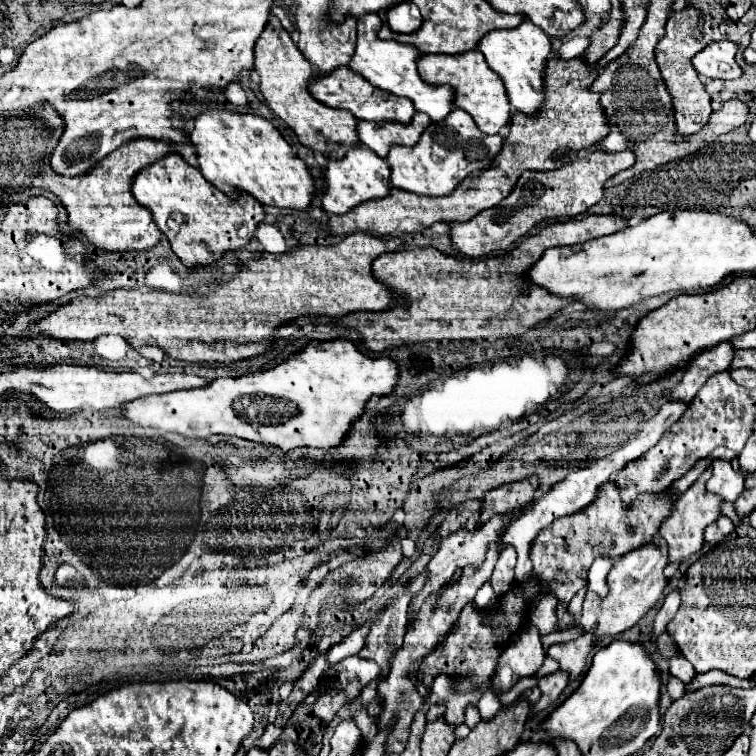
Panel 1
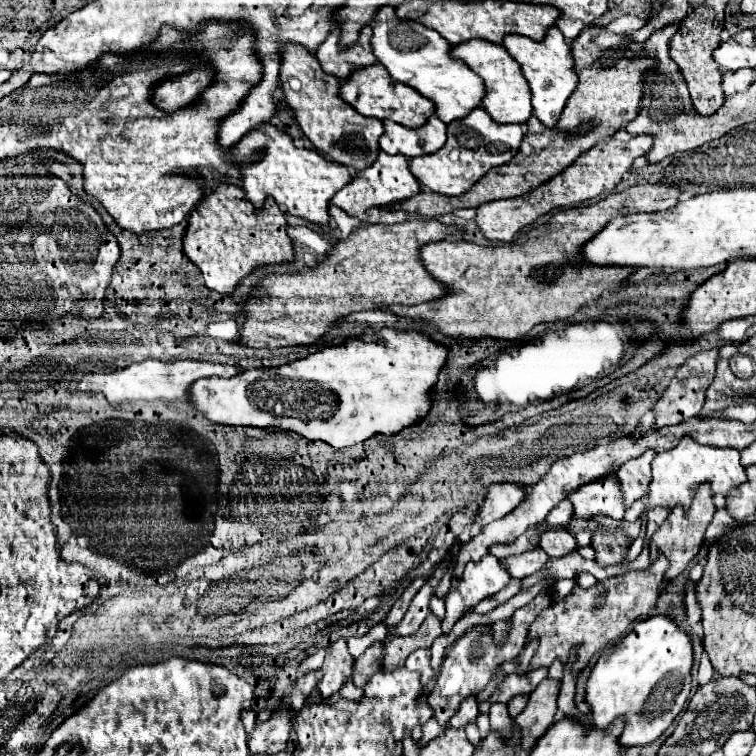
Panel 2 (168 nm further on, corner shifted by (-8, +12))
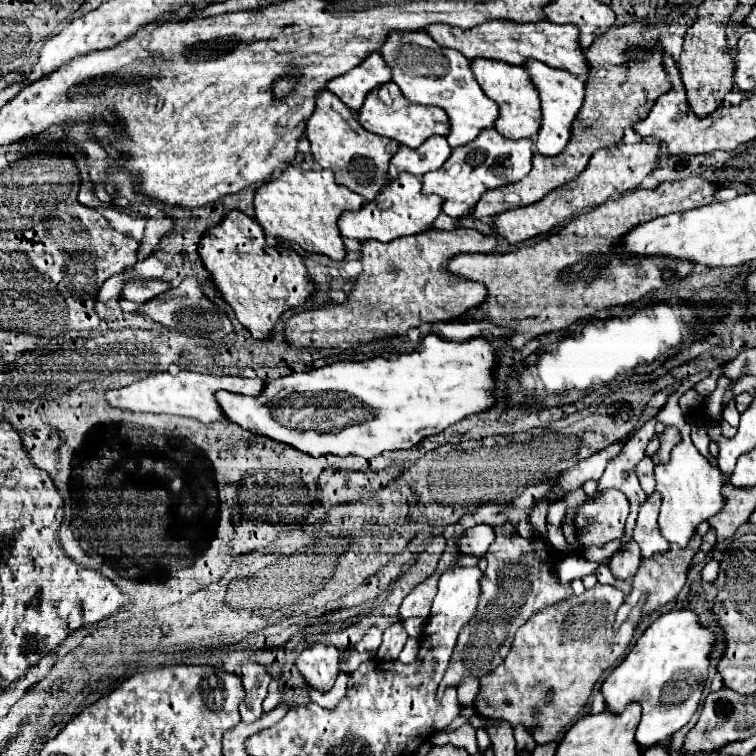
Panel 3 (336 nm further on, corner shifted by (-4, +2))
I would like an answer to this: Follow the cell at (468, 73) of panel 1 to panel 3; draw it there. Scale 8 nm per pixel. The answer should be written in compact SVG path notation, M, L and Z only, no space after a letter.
M487 58L471 60L471 72L477 78L481 90L499 106L495 130L505 138L529 138L541 126L541 110L537 90L523 66L509 66L507 62L493 62Z

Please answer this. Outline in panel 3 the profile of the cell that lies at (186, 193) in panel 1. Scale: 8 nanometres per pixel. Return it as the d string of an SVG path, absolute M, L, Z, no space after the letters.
M229 210L219 224L203 232L197 254L211 272L223 302L231 306L237 320L259 340L271 334L281 312L303 304L315 290L301 256L285 246L267 246L263 230L241 210Z

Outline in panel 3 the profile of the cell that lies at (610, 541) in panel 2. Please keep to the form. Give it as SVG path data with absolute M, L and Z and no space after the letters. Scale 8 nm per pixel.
M631 540L629 544L625 544L625 548L621 548L619 552L615 552L611 558L609 558L609 570L615 578L619 580L627 580L631 578L637 568L639 568L639 562L641 562L641 554L639 554L639 546L634 540Z

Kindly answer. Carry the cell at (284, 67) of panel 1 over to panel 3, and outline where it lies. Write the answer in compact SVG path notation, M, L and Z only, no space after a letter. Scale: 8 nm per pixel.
M325 90L315 98L315 110L307 120L305 136L311 142L313 160L321 168L333 170L339 184L361 194L365 200L373 200L379 188L387 182L387 164L399 148L391 138L367 132L357 122L357 116L333 92Z

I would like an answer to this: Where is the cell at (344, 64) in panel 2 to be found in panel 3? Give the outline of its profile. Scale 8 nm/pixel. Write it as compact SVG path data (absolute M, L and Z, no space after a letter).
M373 52L357 68L327 82L327 90L333 92L335 96L339 96L343 100L343 104L347 104L353 112L357 112L361 108L365 96L373 88L377 88L389 80L391 80L391 70L383 62L383 58L377 52Z

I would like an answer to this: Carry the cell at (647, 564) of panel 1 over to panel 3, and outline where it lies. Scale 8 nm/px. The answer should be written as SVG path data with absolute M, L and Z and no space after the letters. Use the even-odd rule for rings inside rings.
M597 584L581 596L561 600L547 610L533 614L515 634L513 648L503 664L493 674L479 678L481 690L475 698L475 710L485 718L507 720L511 726L531 726L533 708L539 712L533 730L537 744L547 744L581 712L587 704L601 672L615 666L627 652L636 627L642 621L641 609L646 597L633 608L621 628L613 630L613 620L625 594L607 584ZM547 690L553 690L553 700L547 702Z

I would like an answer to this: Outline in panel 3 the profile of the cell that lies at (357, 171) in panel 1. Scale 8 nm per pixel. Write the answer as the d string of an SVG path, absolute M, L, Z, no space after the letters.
M399 174L399 178L389 176L389 184L381 186L381 192L377 194L377 200L365 202L361 210L357 212L345 212L337 220L339 230L343 236L353 240L379 240L379 242L391 242L401 236L419 234L423 230L431 228L431 222L441 212L441 198L439 196L425 196L421 194L421 180L413 174Z

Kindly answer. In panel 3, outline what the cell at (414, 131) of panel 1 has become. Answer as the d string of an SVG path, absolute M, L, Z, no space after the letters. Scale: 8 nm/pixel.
M431 136L417 150L399 146L397 154L393 154L393 160L389 160L389 174L397 178L399 172L409 172L421 178L423 174L441 168L449 156L451 156L451 146L447 144L447 140L441 136Z

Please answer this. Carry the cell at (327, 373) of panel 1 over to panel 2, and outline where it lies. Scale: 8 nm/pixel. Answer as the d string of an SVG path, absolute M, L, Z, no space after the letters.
M383 328L373 340L347 340L341 346L327 346L307 358L269 368L245 370L235 378L201 378L191 386L189 400L211 422L229 426L255 426L255 428L281 428L297 432L307 440L323 440L341 450L371 436L395 436L401 430L419 424L433 406L433 392L439 372L447 364L447 346L431 340L427 334L409 330L395 332Z

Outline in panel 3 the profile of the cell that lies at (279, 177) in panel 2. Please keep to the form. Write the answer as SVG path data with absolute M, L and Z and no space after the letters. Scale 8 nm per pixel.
M289 164L277 178L263 182L255 190L255 220L263 228L269 246L275 246L275 238L281 238L281 242L295 240L305 252L327 254L329 258L339 262L345 258L345 244L343 244L339 228L337 228L337 218L345 210L359 210L361 204L363 204L363 198L359 194L347 190L347 186L337 184L335 174L331 170L303 170L297 164Z

